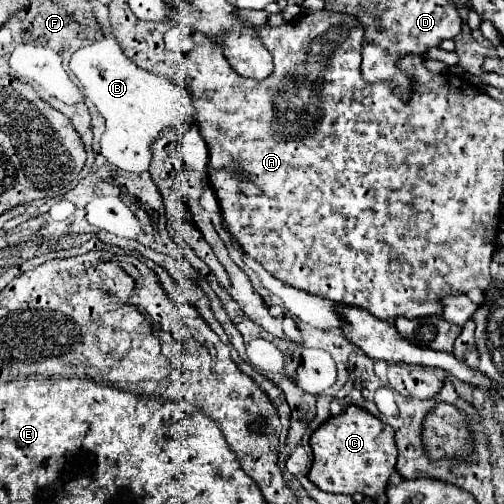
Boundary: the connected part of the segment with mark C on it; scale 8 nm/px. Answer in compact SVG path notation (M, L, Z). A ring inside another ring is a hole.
M349 405L341 415L325 421L325 425L311 435L311 449L313 463L307 477L327 493L361 493L365 497L377 497L385 493L389 477L395 471L397 447L393 429L355 405Z

